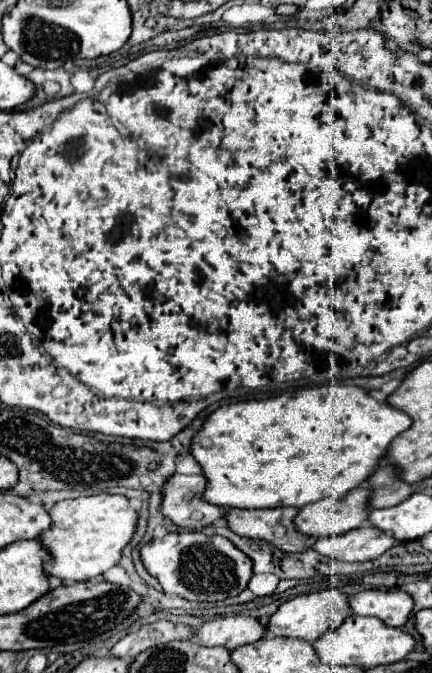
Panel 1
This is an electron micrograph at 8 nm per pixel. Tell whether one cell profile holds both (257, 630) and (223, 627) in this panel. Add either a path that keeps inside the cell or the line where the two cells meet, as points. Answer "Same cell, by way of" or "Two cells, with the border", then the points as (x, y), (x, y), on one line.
Same cell, by way of (240, 626)

